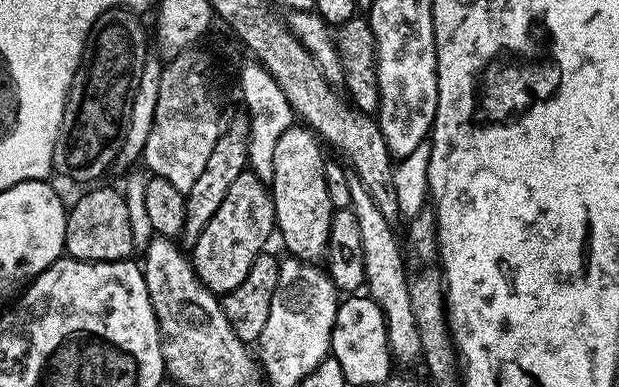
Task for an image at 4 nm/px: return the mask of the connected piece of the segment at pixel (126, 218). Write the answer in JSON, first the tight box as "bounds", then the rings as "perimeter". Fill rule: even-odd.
{"bounds":[64,187,134,263],"perimeter":[[[96,187],[88,191],[76,204],[67,208],[66,237],[64,250],[67,258],[86,261],[87,263],[117,263],[123,259],[131,260],[134,254],[132,234],[130,233],[130,212],[126,210],[126,201],[119,190],[112,187]]]}

